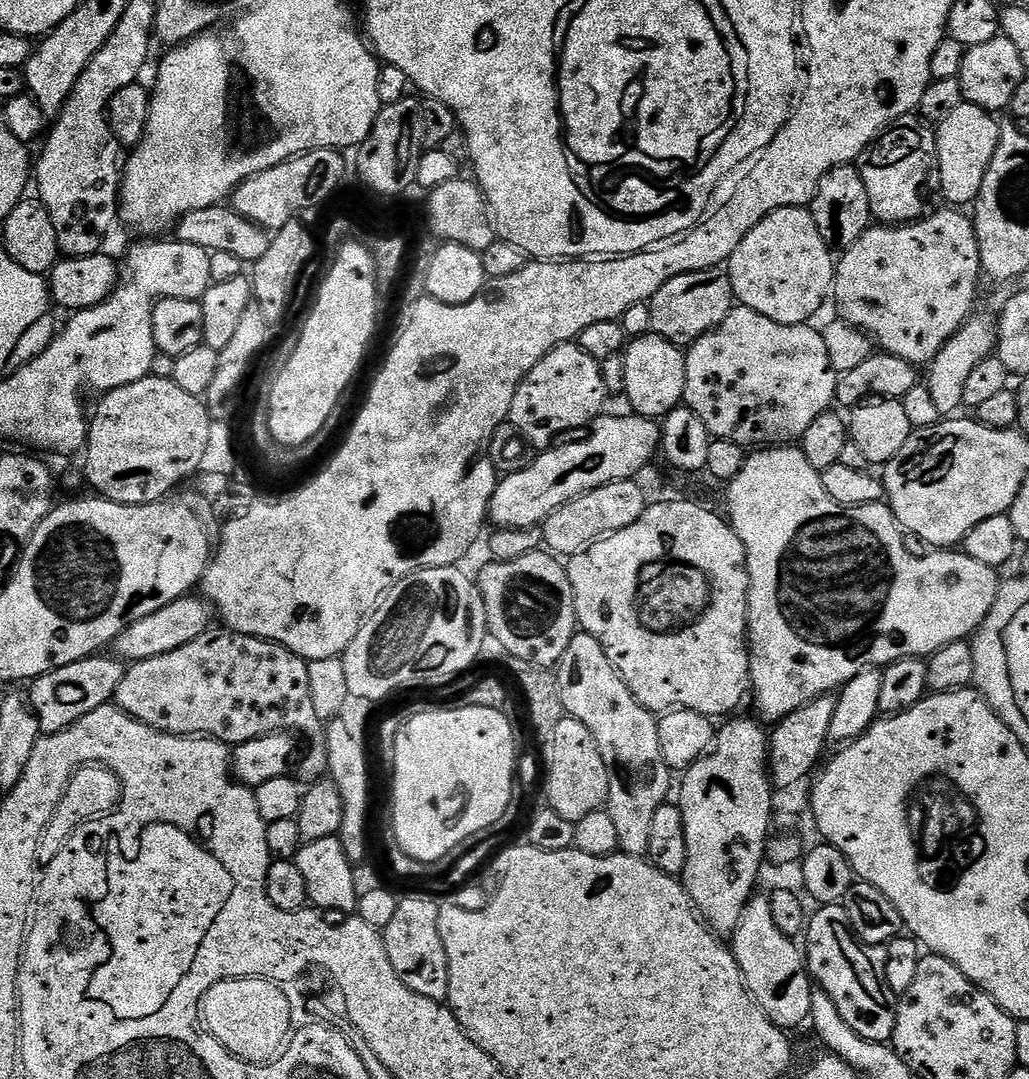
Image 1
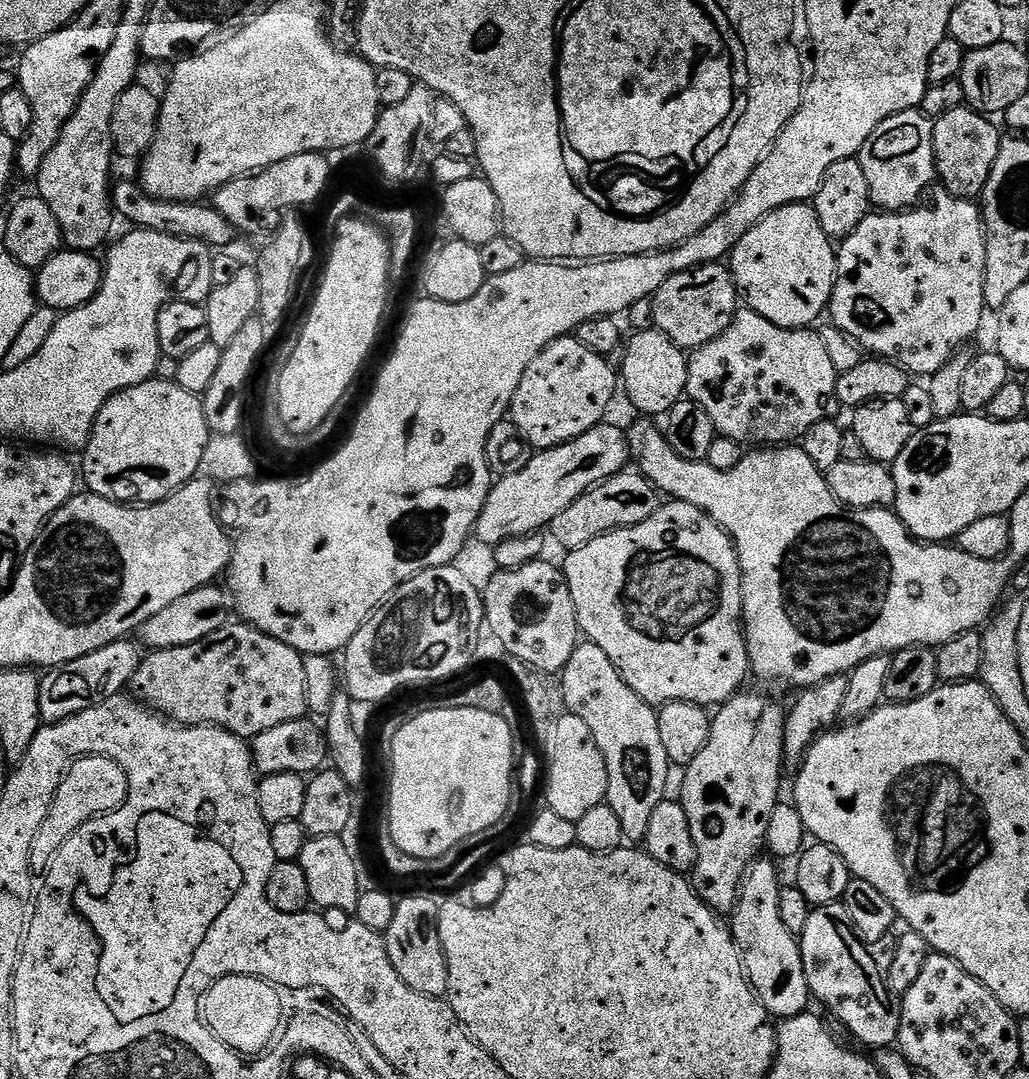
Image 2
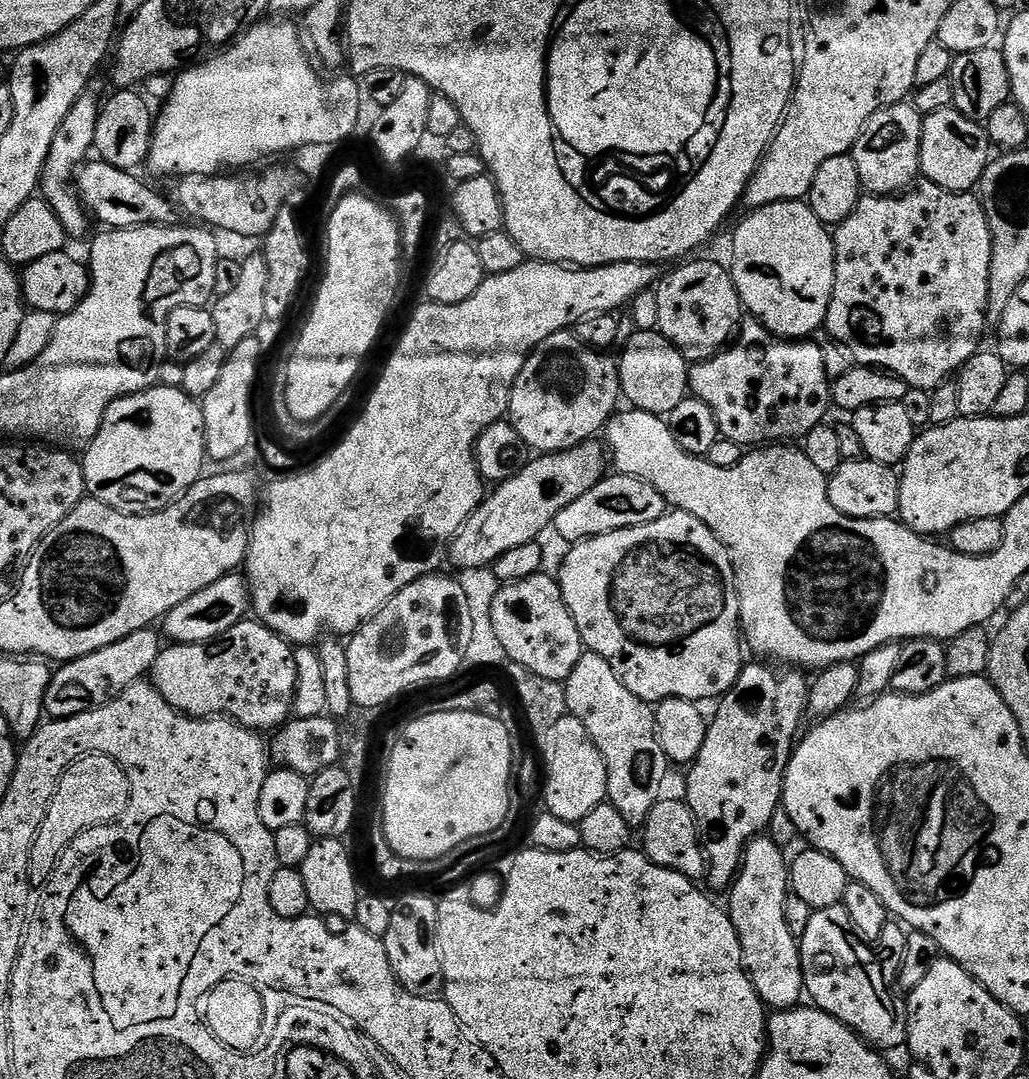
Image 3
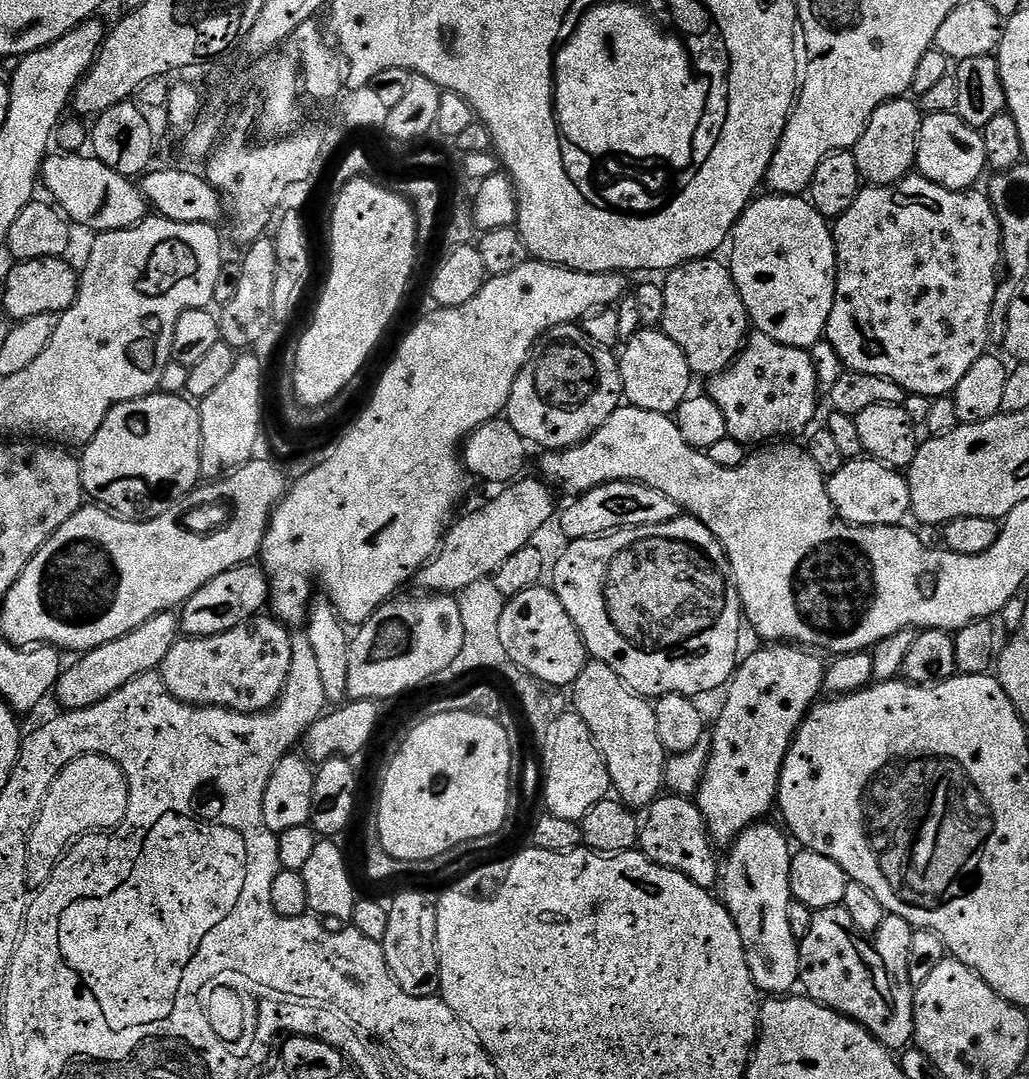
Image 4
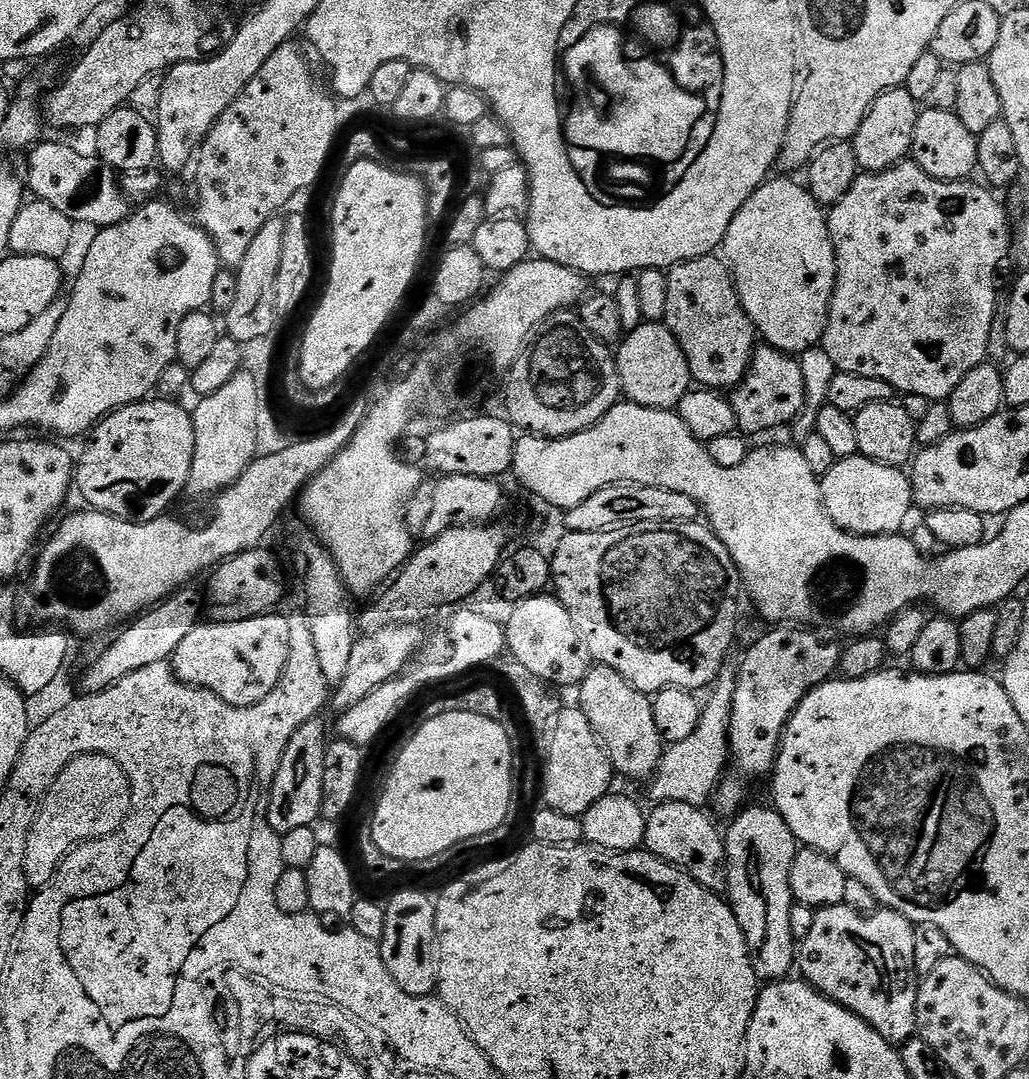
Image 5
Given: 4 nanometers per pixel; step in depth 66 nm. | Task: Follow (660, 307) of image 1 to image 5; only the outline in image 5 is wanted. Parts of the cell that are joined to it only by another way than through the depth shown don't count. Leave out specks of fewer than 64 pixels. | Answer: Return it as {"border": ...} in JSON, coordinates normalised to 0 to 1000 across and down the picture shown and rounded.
{"border":[[[695,236],[683,237],[666,245],[656,245],[648,249],[648,253],[647,295],[643,299],[655,310],[659,321],[663,321],[673,353],[684,361],[716,360],[731,338],[731,327],[737,322],[737,309],[717,276],[715,262],[711,260],[707,244]]]}

